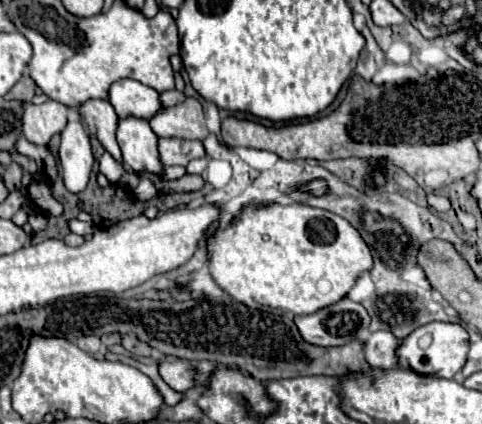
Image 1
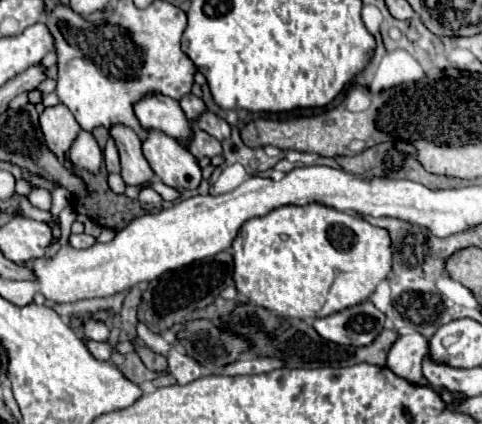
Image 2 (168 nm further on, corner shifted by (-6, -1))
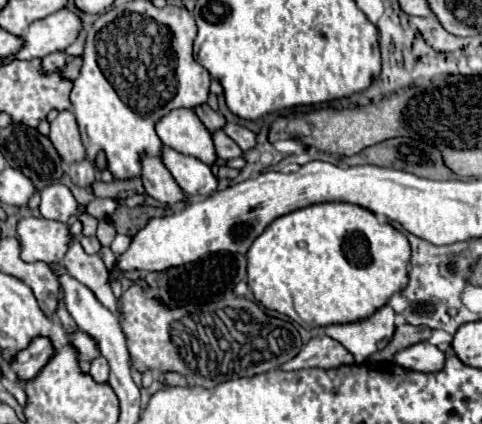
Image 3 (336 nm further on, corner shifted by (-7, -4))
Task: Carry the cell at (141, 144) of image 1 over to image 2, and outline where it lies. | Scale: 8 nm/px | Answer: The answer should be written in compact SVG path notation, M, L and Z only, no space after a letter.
M147 130L147 138L143 140L143 156L149 162L151 170L159 176L161 182L165 182L171 188L179 188L179 190L187 190L187 188L197 188L201 182L201 168L195 160L195 156L191 152L185 150L185 146L181 142L177 142L175 138L163 134L161 130Z

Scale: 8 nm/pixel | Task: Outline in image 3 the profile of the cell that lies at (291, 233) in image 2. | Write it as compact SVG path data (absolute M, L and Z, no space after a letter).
M324 203L278 217L248 251L248 287L266 309L288 315L304 329L336 323L356 323L384 307L388 299L408 285L410 243L388 221L352 203Z

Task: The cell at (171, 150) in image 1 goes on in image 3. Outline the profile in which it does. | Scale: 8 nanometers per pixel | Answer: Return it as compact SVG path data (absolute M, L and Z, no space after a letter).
M218 129L214 133L214 145L216 145L216 153L220 159L234 159L240 157L244 151L236 145L236 141L232 141L222 129Z

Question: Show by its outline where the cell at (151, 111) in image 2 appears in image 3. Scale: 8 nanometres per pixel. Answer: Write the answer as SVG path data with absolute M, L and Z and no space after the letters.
M174 109L168 117L160 119L160 125L156 125L156 133L166 147L196 157L216 169L218 155L214 149L212 133L204 127L204 123L192 109Z

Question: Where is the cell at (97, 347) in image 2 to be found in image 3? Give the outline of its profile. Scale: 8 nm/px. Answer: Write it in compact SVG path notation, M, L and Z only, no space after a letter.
M98 357L96 361L92 361L90 375L96 383L108 383L108 373L110 373L110 367L108 367L108 361L104 357Z

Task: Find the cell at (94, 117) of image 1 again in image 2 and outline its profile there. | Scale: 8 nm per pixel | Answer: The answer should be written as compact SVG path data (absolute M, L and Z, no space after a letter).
M113 124L111 138L117 144L119 158L121 158L121 178L125 184L135 186L141 182L153 180L153 170L147 166L147 160L141 154L141 140L131 126Z

